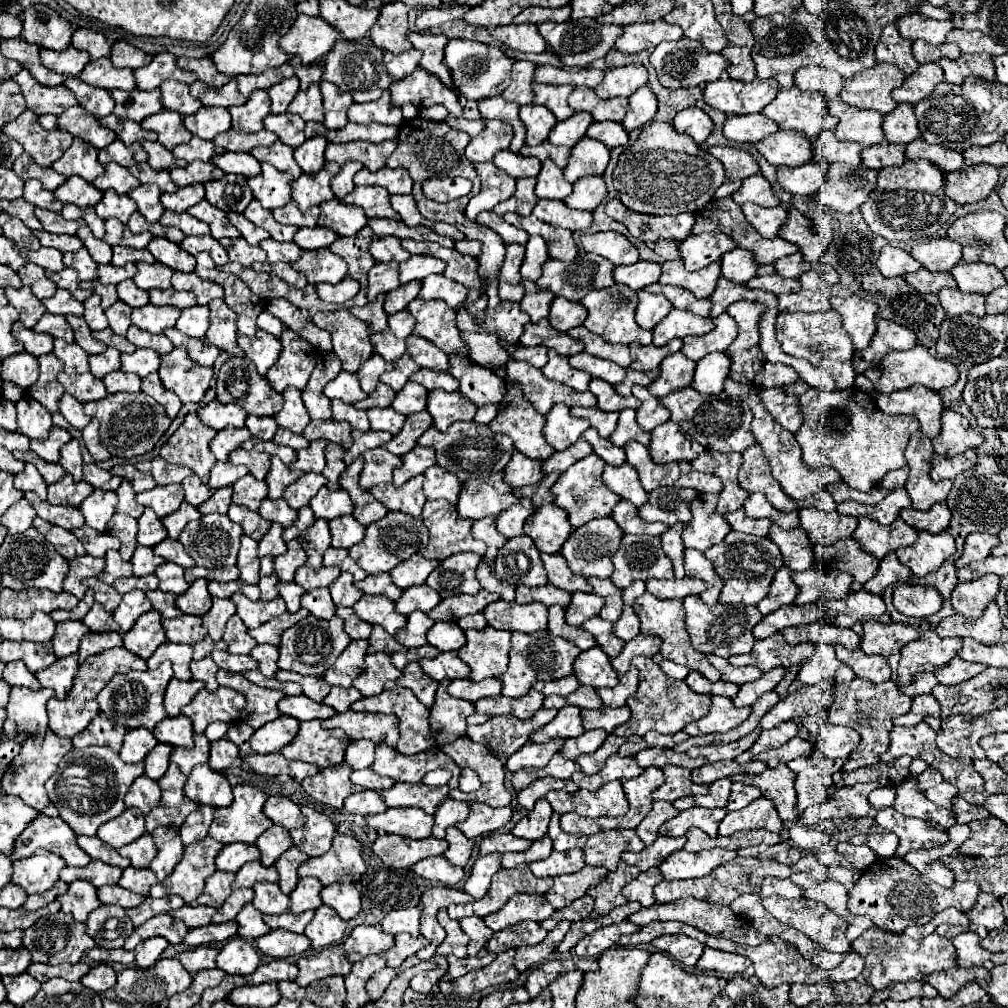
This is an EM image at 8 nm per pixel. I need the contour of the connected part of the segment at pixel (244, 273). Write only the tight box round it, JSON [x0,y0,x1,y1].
[222,264,288,300]

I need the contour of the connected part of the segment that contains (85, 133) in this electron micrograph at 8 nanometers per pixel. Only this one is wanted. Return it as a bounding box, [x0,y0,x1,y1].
[58,106,116,150]

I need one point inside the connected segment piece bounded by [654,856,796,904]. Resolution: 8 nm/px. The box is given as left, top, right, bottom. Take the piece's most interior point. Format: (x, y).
(739, 876)

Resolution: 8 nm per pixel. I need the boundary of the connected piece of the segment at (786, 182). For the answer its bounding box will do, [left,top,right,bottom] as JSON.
[778,160,828,194]

